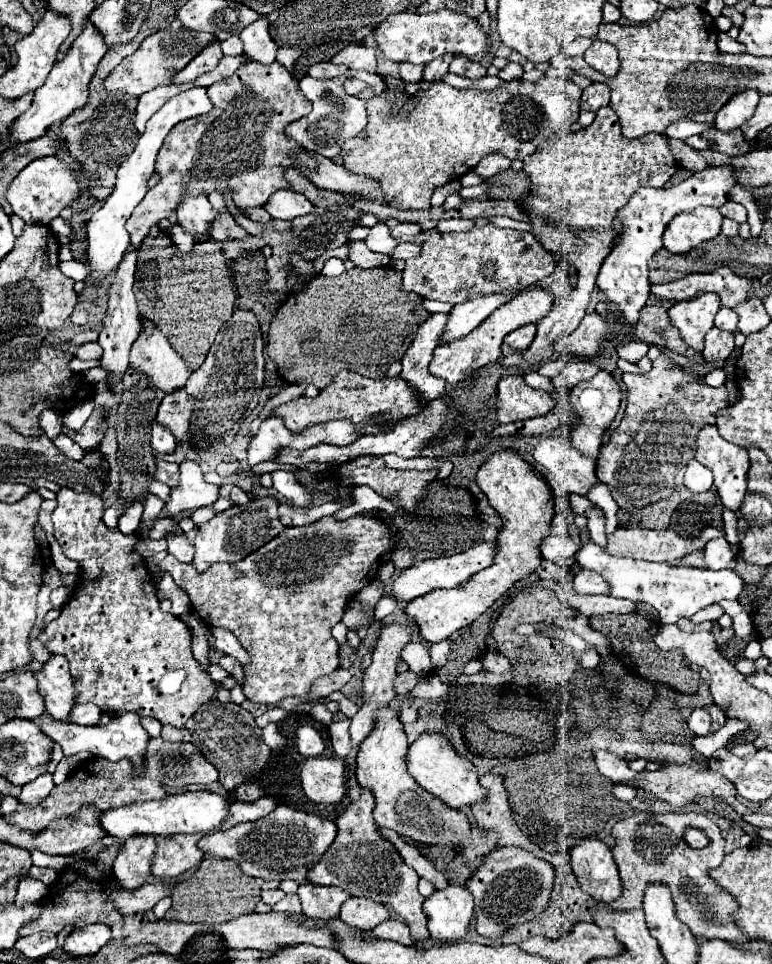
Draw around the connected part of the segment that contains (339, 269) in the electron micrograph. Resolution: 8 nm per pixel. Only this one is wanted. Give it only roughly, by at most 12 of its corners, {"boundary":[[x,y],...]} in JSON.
{"boundary":[[327,259],[321,273],[329,277],[345,271],[343,261]]}

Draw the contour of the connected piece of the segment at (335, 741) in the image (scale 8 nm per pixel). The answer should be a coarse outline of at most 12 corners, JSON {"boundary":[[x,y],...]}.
{"boundary":[[351,735],[329,737],[333,757],[309,759],[301,787],[315,803],[345,795]]}

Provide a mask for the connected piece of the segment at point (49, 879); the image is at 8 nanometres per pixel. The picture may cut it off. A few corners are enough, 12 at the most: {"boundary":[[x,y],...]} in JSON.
{"boundary":[[32,865],[27,873],[51,886],[57,879],[57,871],[49,867]]}

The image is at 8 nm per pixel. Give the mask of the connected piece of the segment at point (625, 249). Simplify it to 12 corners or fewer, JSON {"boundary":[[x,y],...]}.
{"boundary":[[733,167],[643,187],[613,219],[597,285],[625,323],[649,299],[647,263],[669,221],[723,205]]}

